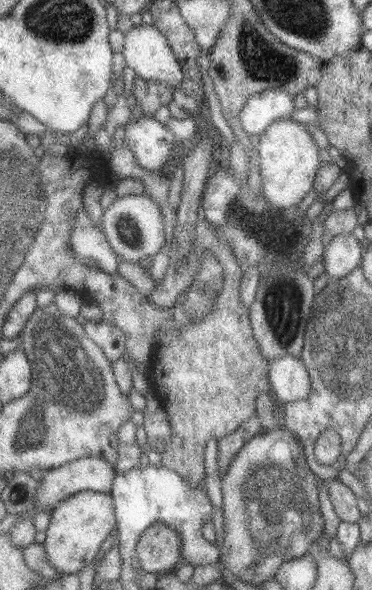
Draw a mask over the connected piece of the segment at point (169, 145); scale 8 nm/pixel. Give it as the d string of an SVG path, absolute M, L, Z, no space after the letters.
M140 116L123 127L123 141L130 147L140 167L159 174L166 173L174 148L173 135L153 116Z

